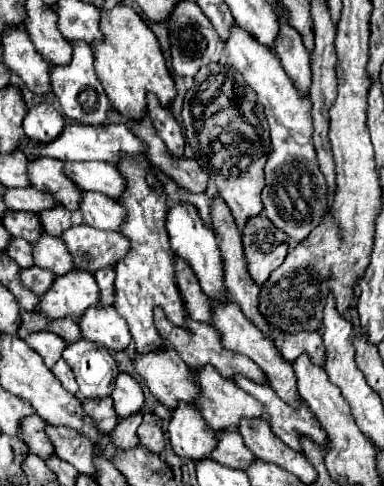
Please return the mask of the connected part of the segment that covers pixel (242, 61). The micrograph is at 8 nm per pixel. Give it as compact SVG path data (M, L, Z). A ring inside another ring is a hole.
M235 24L229 28L229 38L225 40L225 64L237 70L257 92L271 128L273 154L265 164L265 188L261 192L267 218L285 234L301 242L319 224L327 208L327 186L319 172L311 140L313 124L309 114L309 96L297 94L273 50L265 50L265 46L261 46L249 32Z

